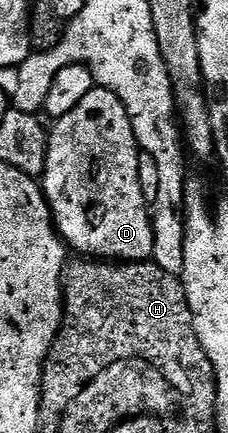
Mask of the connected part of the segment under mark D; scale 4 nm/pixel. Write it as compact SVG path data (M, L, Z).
M94 87L82 99L82 103L78 103L78 107L74 107L74 111L70 111L66 116L59 118L55 122L56 135L54 131L54 140L50 145L50 159L45 163L45 174L47 174L48 185L43 186L44 198L48 200L59 212L55 214L54 220L56 228L61 237L64 238L69 250L80 252L80 255L87 255L92 259L107 259L112 263L127 263L129 261L147 261L153 256L155 247L155 233L152 230L153 218L150 216L149 206L142 191L142 183L139 182L139 157L141 150L138 148L135 133L131 127L131 119L127 115L126 107L121 103L118 95L110 89L103 87Z

